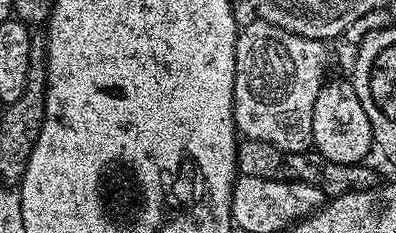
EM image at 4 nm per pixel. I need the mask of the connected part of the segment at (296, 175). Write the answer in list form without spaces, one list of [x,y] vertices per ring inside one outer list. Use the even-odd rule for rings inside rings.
[[[242,138],[237,144],[237,169],[238,172],[247,177],[263,177],[267,181],[291,181],[296,179],[299,183],[307,185],[315,185],[320,187],[321,192],[326,197],[342,195],[343,193],[351,193],[352,191],[369,191],[378,186],[379,178],[371,168],[367,165],[351,165],[351,164],[335,164],[322,160],[320,152],[316,149],[307,151],[284,151],[275,145],[267,145],[263,141],[255,141],[254,139]]]

